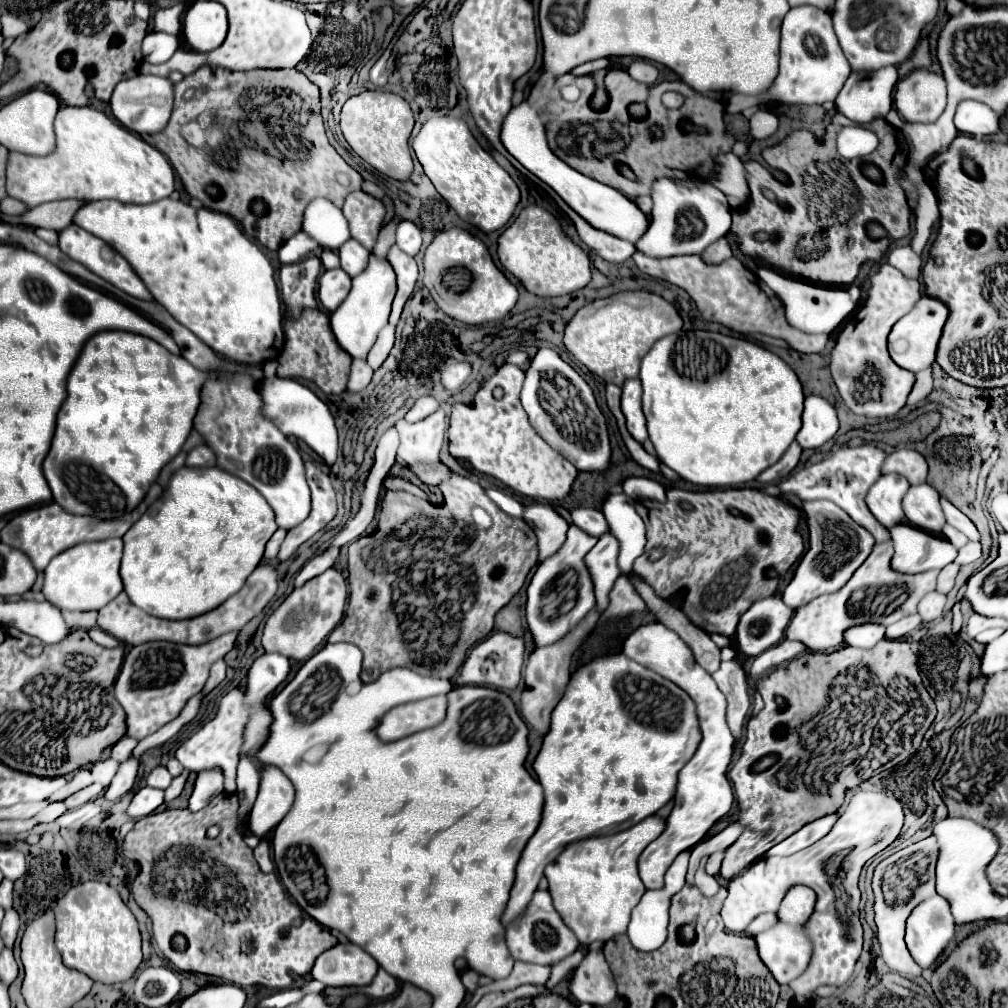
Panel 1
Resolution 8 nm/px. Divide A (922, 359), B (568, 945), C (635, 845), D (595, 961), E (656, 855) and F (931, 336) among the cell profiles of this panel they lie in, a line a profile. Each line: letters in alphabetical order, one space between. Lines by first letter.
A F
B
C
D
E

